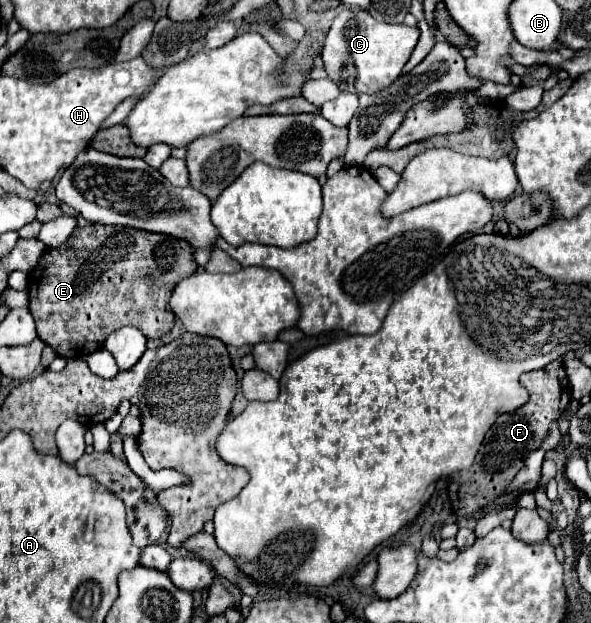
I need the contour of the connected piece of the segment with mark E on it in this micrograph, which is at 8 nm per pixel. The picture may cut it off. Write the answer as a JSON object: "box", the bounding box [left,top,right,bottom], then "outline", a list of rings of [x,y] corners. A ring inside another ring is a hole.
{"box":[28,224,198,358],"outline":[[[94,224],[88,228],[88,236],[90,240],[82,238],[80,232],[78,234],[72,234],[62,246],[58,248],[48,248],[44,252],[44,256],[40,258],[38,266],[28,274],[28,292],[30,292],[30,312],[36,320],[36,332],[40,336],[42,342],[46,342],[48,346],[52,346],[56,350],[58,356],[62,358],[82,358],[82,354],[92,354],[100,348],[104,348],[104,340],[110,332],[122,328],[122,326],[134,326],[138,328],[146,338],[162,338],[164,334],[168,334],[174,326],[174,312],[170,310],[170,294],[174,290],[174,286],[182,280],[182,278],[188,278],[190,274],[196,272],[198,264],[194,260],[194,248],[184,242],[184,240],[178,240],[178,238],[170,238],[166,234],[154,234],[154,232],[146,232],[146,230],[136,230],[136,228],[122,228],[122,226],[102,226],[102,224]],[[70,248],[76,248],[78,250],[78,256],[76,258],[68,258],[68,250]]]}

